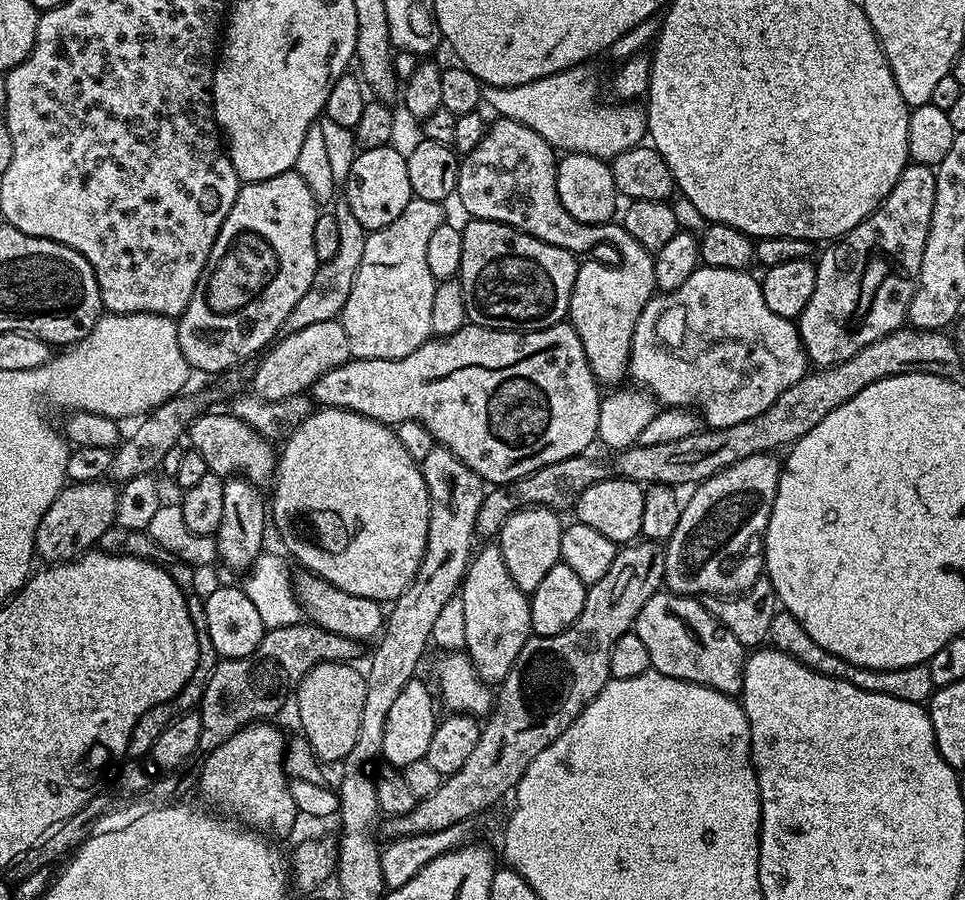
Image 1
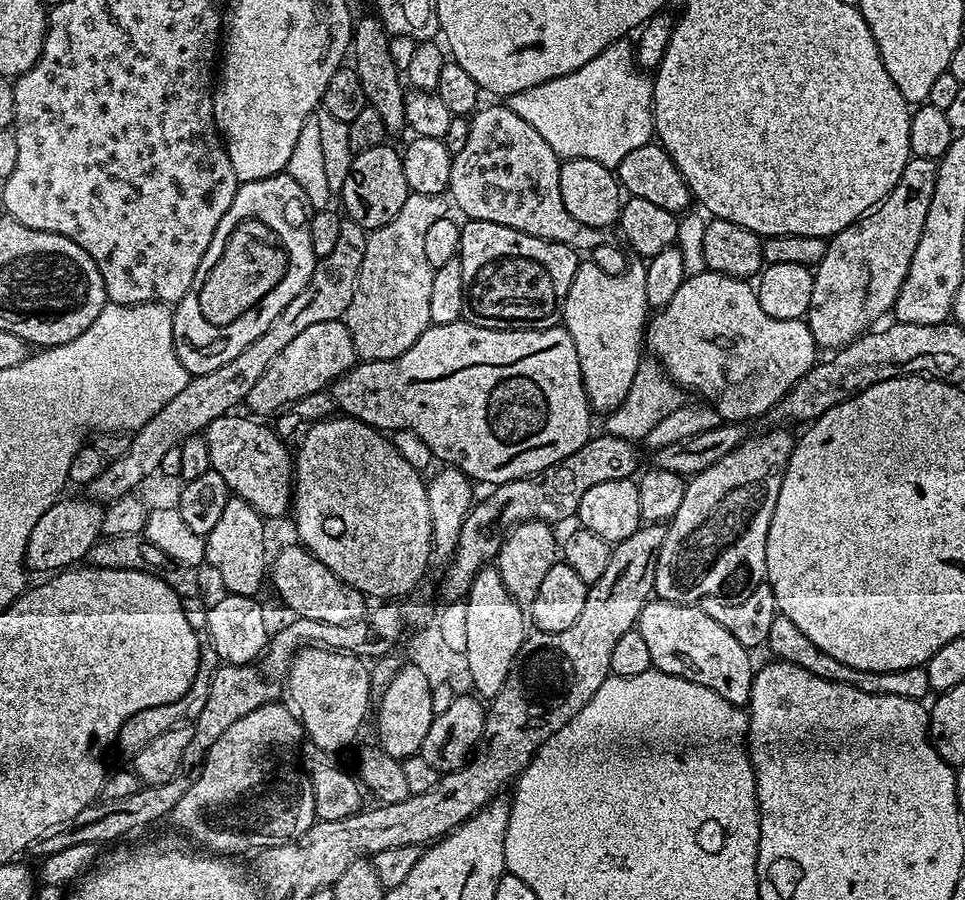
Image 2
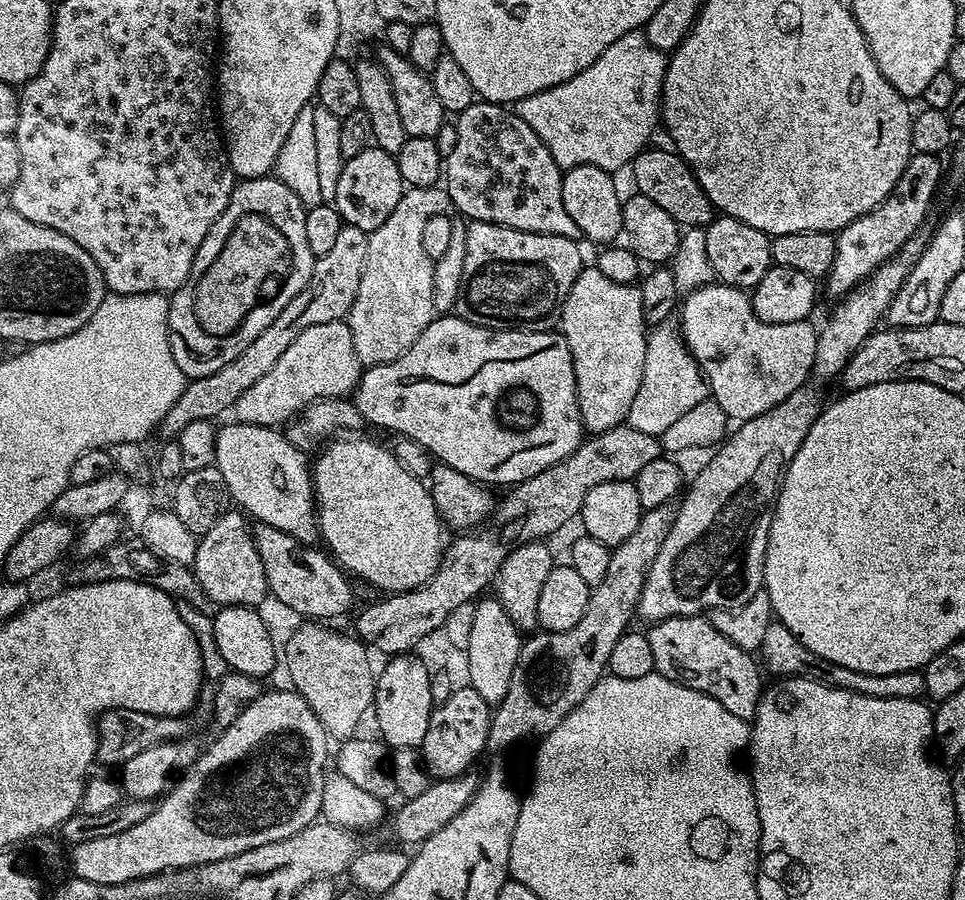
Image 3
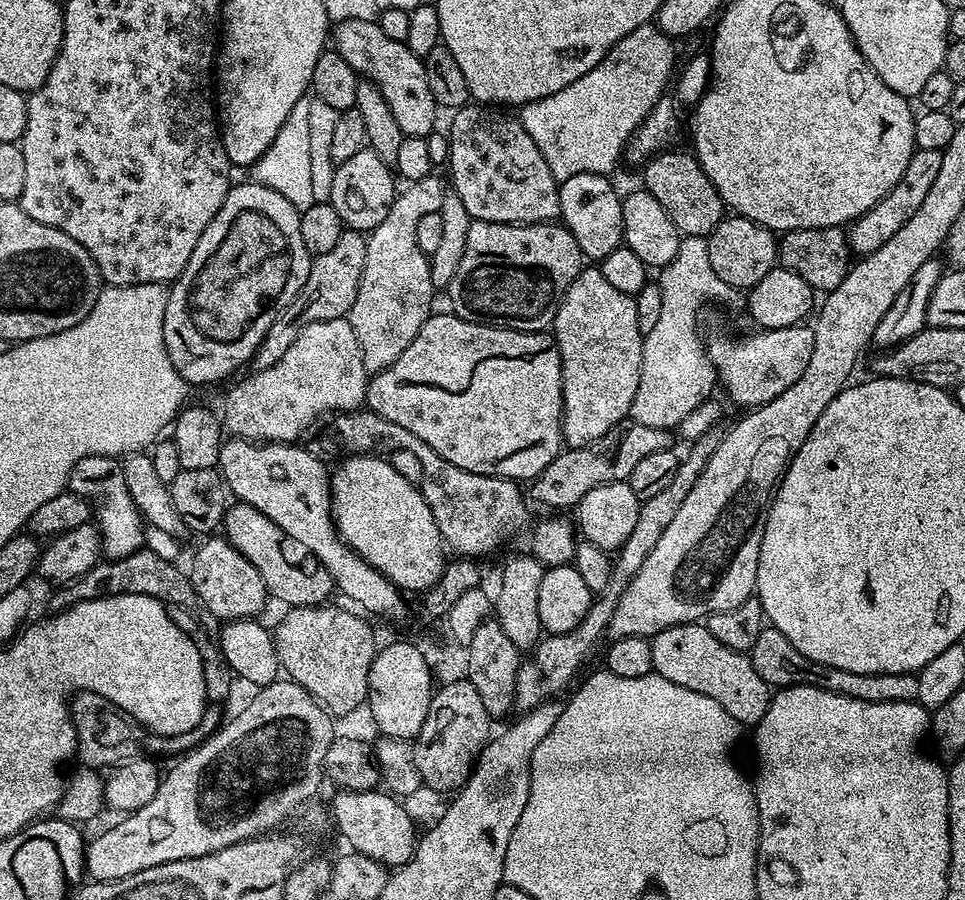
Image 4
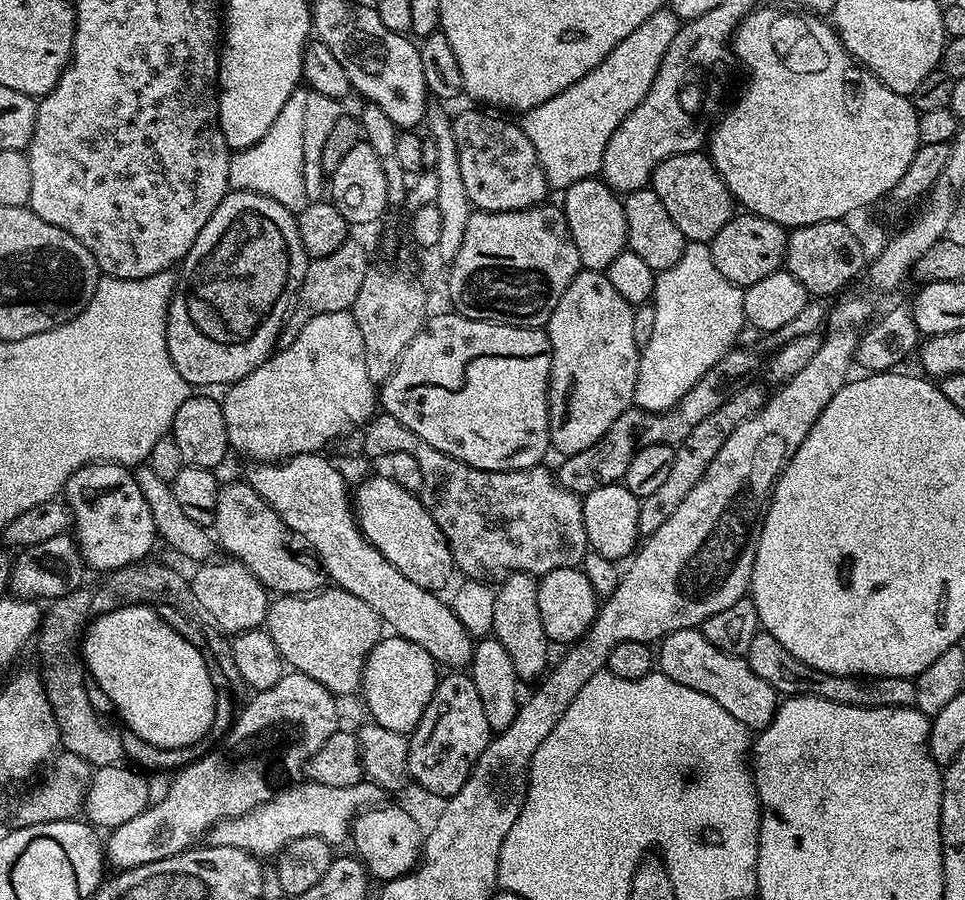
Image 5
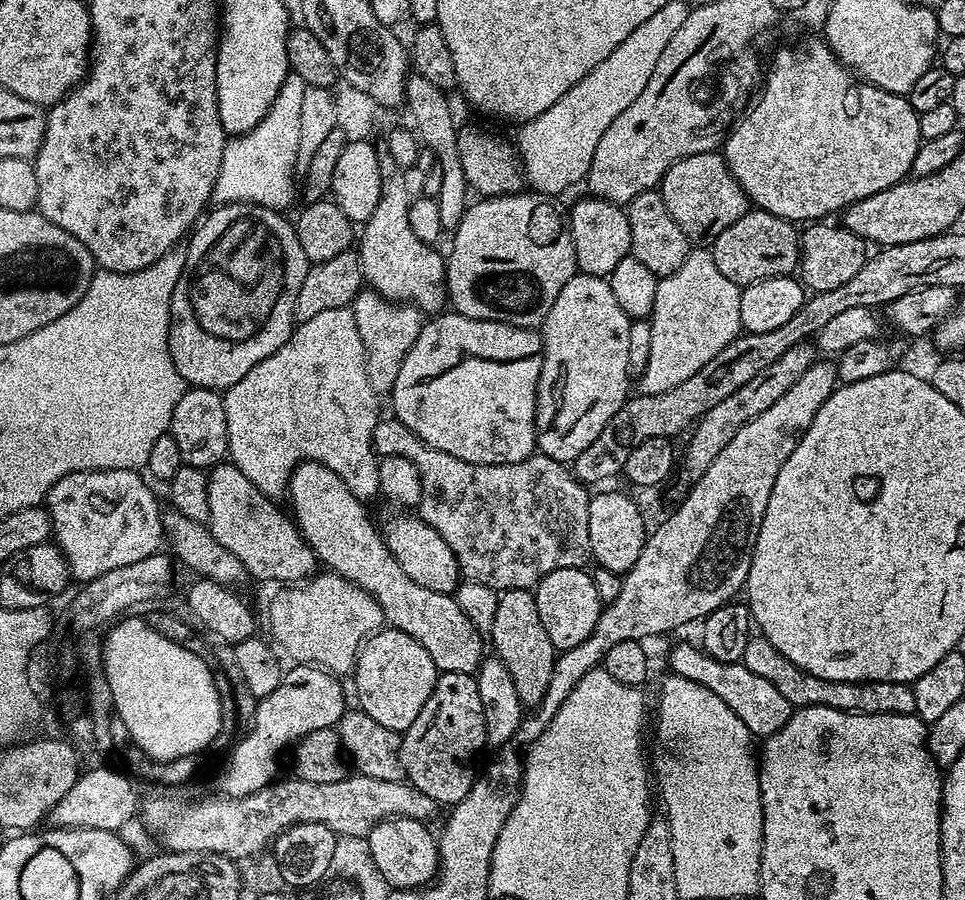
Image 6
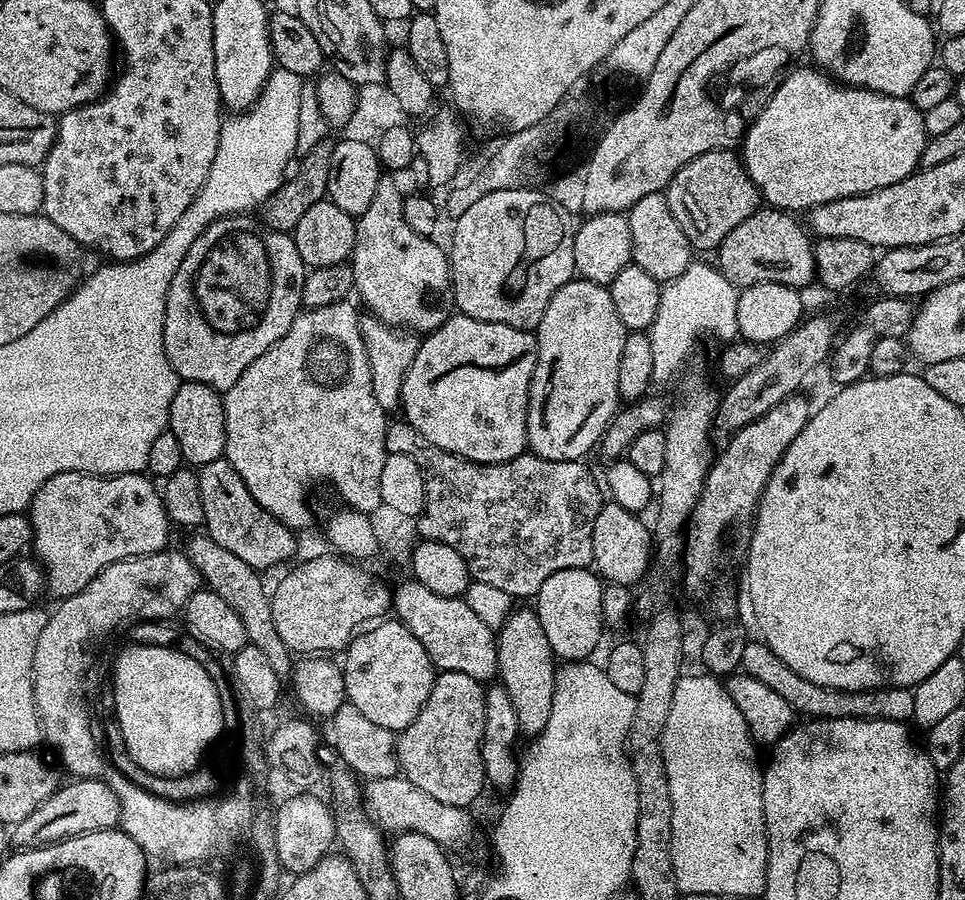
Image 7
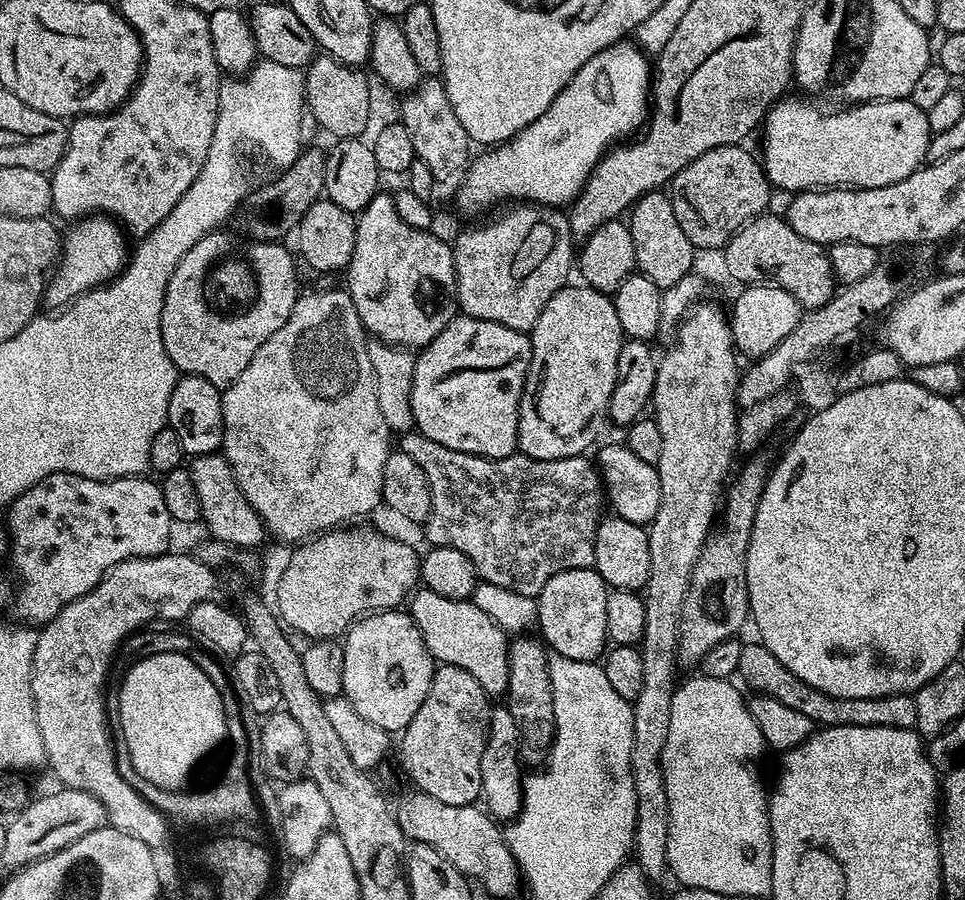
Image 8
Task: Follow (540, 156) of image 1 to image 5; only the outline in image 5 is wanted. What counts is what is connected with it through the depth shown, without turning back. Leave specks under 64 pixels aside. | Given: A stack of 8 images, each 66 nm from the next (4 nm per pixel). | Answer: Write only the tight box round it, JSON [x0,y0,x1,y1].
[452,110,550,212]

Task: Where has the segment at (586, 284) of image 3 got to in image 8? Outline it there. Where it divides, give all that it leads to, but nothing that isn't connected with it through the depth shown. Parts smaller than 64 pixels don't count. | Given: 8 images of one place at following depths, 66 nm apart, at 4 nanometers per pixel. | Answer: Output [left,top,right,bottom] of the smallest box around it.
[518,286,625,460]

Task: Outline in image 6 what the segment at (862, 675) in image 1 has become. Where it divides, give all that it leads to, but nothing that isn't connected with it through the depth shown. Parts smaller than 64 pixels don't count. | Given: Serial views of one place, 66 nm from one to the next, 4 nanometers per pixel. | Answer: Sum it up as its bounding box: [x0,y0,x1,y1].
[743,635,915,714]

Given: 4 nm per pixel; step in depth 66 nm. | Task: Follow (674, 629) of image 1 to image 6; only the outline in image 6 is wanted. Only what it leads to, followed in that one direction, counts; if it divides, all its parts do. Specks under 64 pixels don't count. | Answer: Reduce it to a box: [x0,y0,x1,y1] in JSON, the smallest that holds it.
[668,644,794,738]

